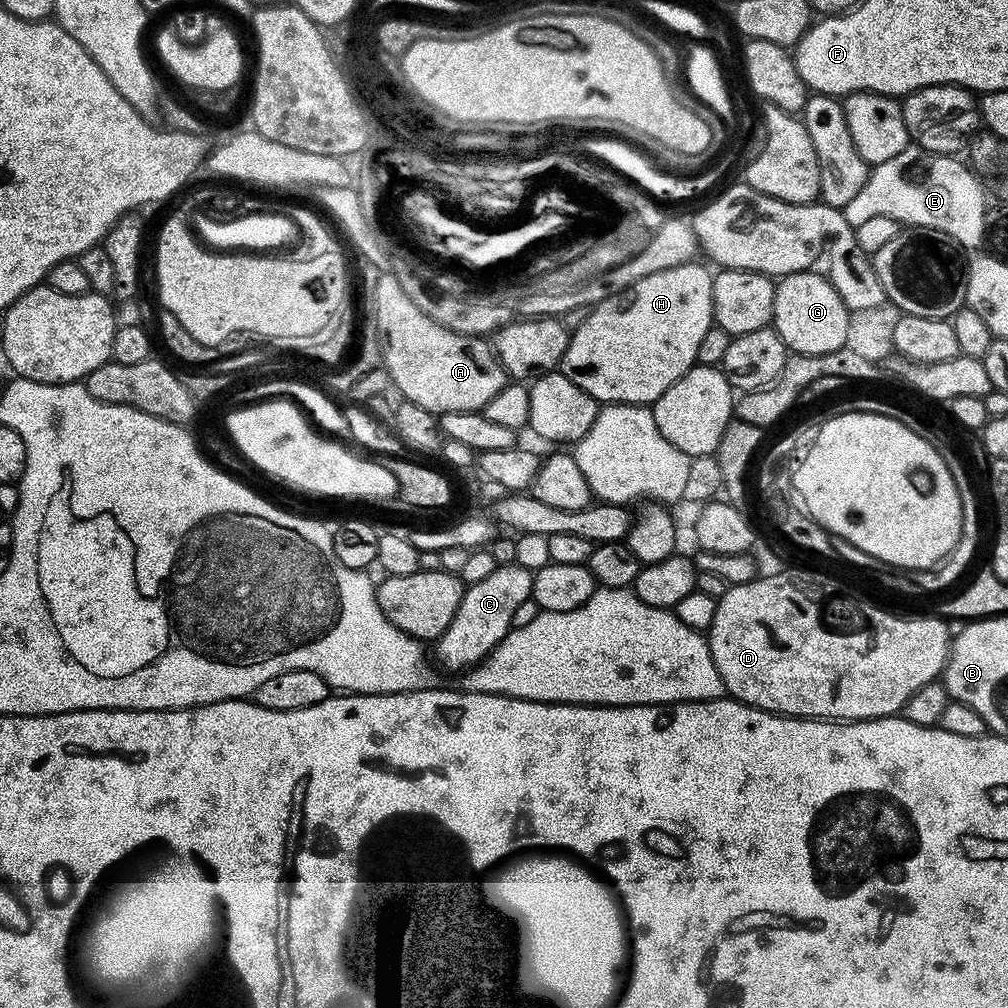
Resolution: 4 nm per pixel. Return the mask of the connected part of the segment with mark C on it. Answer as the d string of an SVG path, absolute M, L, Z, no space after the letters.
M502 564L496 567L482 582L474 582L464 589L462 606L458 606L458 614L454 614L454 622L435 641L435 663L449 668L452 672L463 673L475 668L481 660L485 660L502 642L507 632L511 632L514 610L522 606L522 602L530 599L532 594L532 572L522 566Z

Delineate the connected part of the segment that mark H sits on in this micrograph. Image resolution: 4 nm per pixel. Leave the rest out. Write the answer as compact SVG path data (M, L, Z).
M700 262L674 266L670 270L658 270L658 274L643 276L631 288L625 288L624 291L617 292L615 296L606 298L601 304L595 305L587 313L589 316L577 326L576 332L574 328L574 331L571 333L571 340L562 361L564 375L570 378L570 382L574 382L579 388L586 390L586 394L590 394L597 402L603 402L604 404L642 404L645 406L655 404L656 399L662 393L670 390L670 386L674 382L678 382L678 378L682 378L694 367L696 355L698 354L698 342L702 342L702 337L706 334L706 330L710 330L714 326L712 314L712 277L713 273L711 271L707 272L700 265Z

